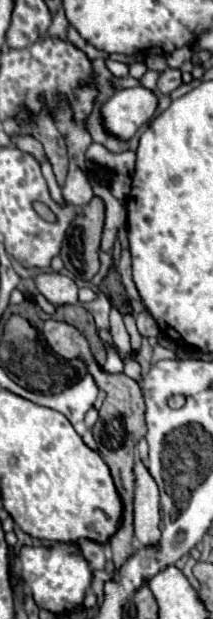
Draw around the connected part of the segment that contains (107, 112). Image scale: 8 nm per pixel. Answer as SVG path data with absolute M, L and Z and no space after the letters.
M145 87L119 89L103 105L103 123L105 129L121 139L131 139L135 129L149 123L157 109L157 95Z

